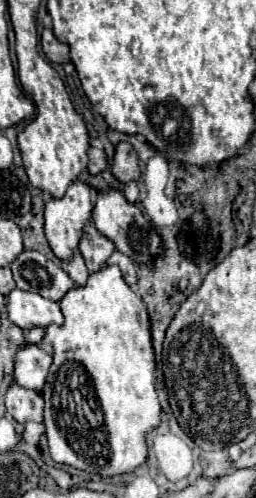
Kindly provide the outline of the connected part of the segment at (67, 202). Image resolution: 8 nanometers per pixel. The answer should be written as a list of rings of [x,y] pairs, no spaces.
[[[74,179],[60,199],[50,197],[44,205],[44,233],[50,249],[62,261],[68,261],[72,251],[78,249],[84,225],[90,221],[92,213],[90,187]]]

